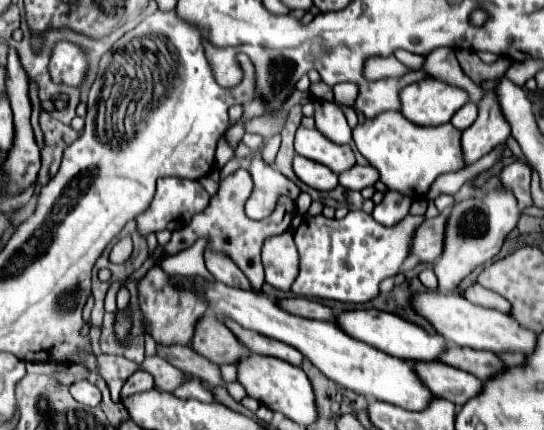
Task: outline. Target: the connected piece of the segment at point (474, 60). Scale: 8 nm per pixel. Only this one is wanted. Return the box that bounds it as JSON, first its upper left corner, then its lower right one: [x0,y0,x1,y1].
[456,50,510,84]

